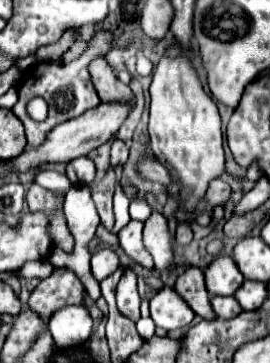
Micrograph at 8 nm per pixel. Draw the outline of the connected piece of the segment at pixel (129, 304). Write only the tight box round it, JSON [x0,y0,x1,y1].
[116,268,140,322]

